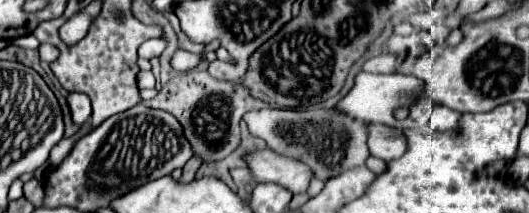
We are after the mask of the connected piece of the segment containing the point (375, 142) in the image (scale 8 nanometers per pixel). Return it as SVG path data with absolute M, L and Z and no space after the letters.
M369 125L367 133L369 133L369 151L373 157L391 161L401 157L407 149L405 135L399 129L387 125Z

